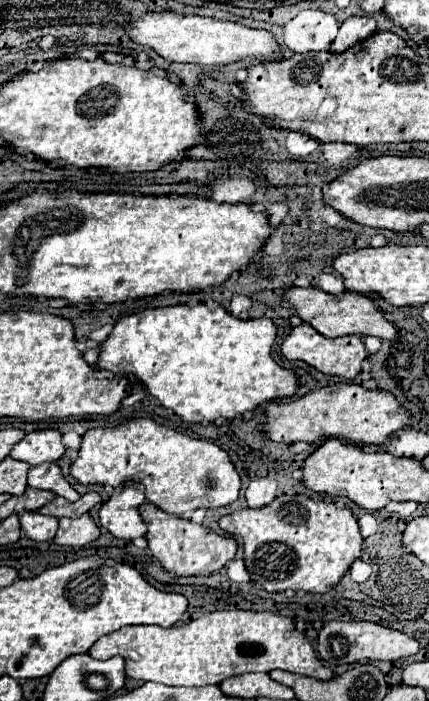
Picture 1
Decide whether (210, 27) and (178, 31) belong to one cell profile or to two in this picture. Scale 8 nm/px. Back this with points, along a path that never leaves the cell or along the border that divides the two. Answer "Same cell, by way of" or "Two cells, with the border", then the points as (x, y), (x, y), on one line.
Same cell, by way of (194, 30)

